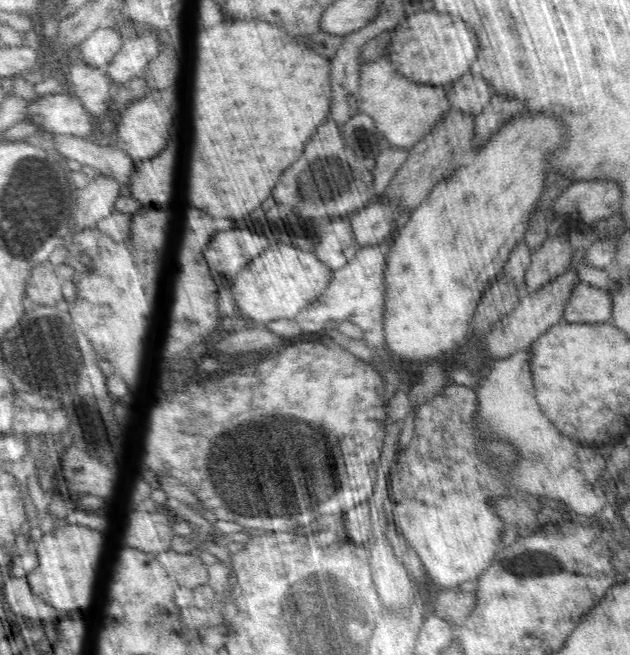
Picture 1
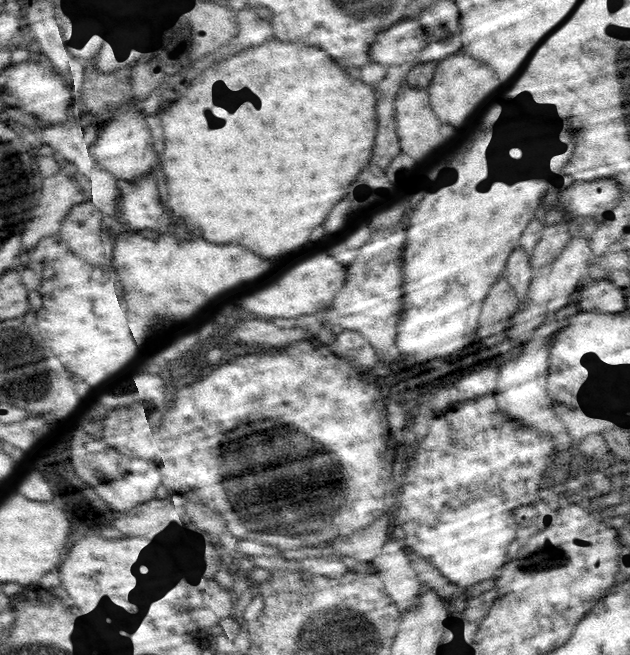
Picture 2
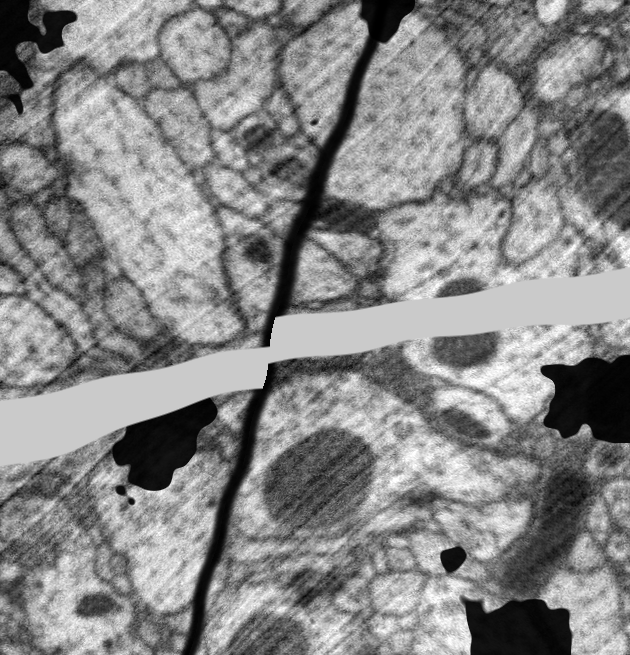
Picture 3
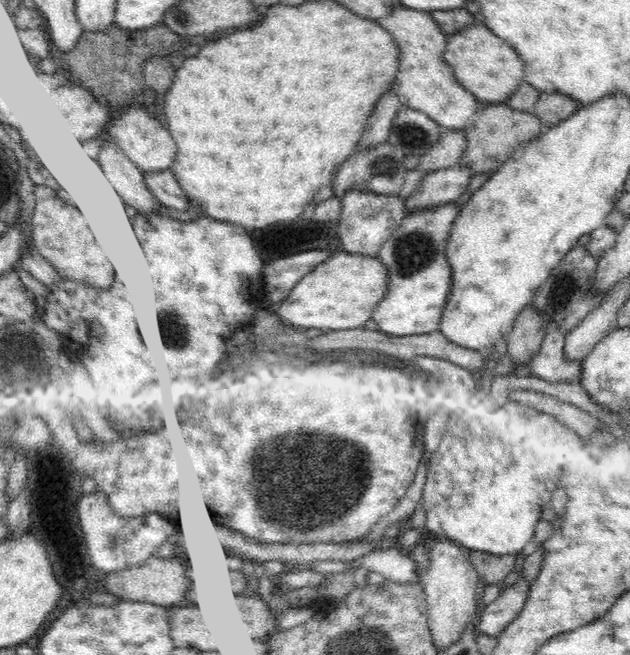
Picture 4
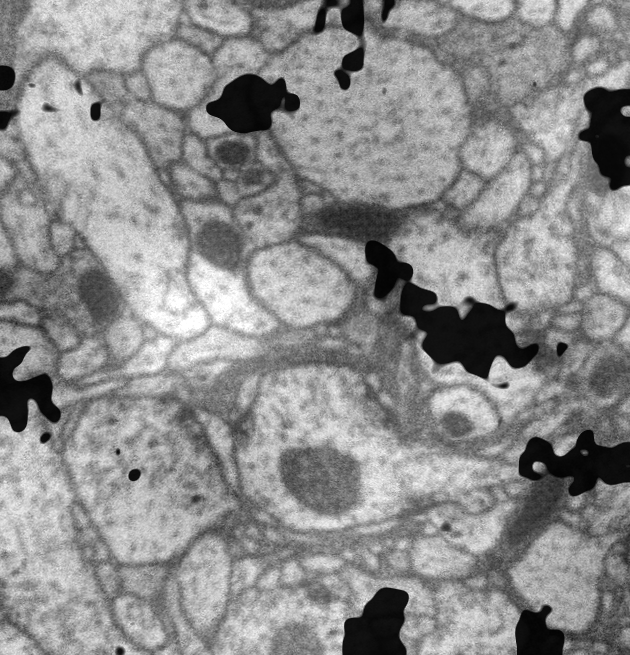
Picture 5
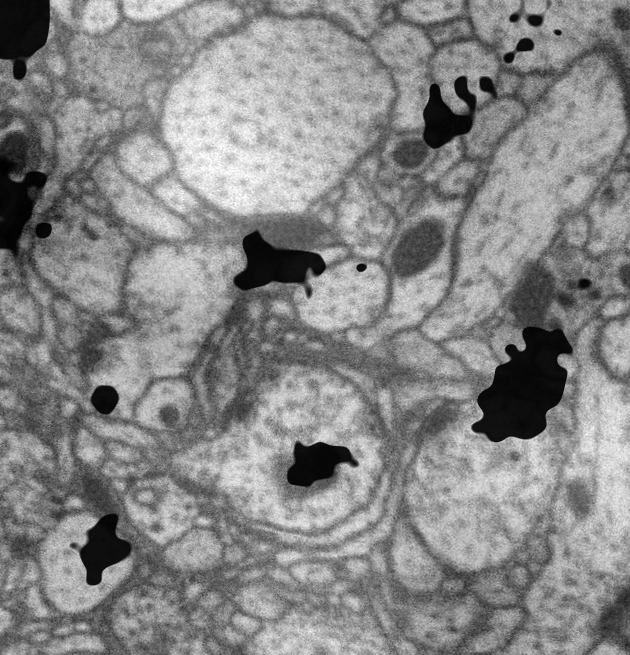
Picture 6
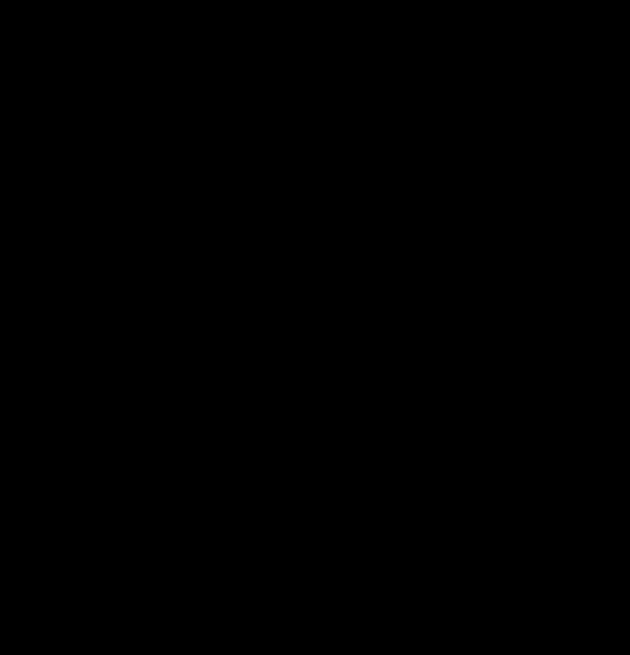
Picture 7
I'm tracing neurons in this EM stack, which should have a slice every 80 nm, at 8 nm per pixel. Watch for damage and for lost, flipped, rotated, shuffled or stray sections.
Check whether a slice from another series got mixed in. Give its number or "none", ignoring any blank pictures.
none

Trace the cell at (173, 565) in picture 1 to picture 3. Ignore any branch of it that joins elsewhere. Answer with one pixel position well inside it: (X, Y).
(397, 593)

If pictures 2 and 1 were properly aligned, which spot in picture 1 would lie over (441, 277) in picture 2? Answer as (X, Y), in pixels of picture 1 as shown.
(436, 281)

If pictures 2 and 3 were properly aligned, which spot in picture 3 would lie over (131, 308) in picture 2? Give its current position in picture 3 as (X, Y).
(504, 260)

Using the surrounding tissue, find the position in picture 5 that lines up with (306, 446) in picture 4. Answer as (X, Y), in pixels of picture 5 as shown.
(328, 451)

